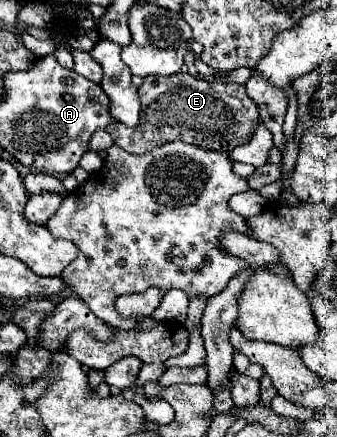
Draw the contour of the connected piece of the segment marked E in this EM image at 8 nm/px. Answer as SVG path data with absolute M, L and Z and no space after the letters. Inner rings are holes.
M177 73L171 77L145 77L143 85L139 87L139 99L141 117L137 127L113 123L107 129L121 149L137 155L175 139L203 149L231 151L235 145L247 143L253 137L259 121L257 105L253 105L253 99L249 99L243 85L195 79L189 73Z

